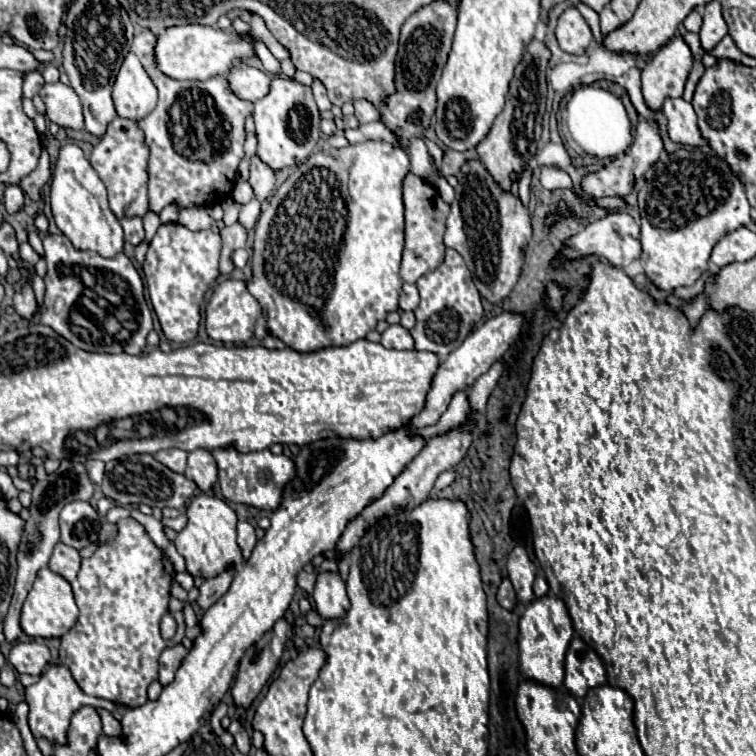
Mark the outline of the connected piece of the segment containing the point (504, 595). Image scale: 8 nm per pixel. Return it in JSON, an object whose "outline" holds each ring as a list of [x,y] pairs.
{"outline":[[[505,578],[503,582],[501,582],[501,586],[499,586],[499,592],[497,592],[497,600],[499,600],[499,604],[503,606],[503,608],[507,608],[507,610],[517,610],[517,594],[515,594],[515,590],[513,590],[513,586],[511,586],[511,582]]]}

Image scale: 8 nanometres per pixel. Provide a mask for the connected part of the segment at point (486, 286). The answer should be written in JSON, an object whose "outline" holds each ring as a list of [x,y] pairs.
{"outline":[[[465,162],[457,174],[457,186],[455,186],[455,200],[451,204],[451,212],[447,218],[447,230],[445,230],[445,244],[447,248],[453,248],[461,254],[465,260],[473,282],[483,298],[489,302],[503,300],[515,286],[521,266],[523,266],[523,246],[531,238],[531,214],[529,208],[521,204],[517,196],[513,196],[509,190],[501,190],[497,186],[497,180],[485,170],[481,162]]]}

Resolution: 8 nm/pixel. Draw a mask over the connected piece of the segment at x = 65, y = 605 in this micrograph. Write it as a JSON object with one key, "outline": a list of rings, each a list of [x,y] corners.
{"outline":[[[43,568],[37,574],[33,588],[29,590],[29,596],[23,604],[23,612],[21,612],[23,632],[31,638],[55,638],[55,636],[59,638],[77,622],[77,616],[79,616],[79,608],[73,598],[71,584],[65,578],[61,578],[57,572]]]}

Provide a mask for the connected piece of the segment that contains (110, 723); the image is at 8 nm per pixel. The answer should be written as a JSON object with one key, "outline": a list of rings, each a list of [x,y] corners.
{"outline":[[[99,708],[99,710],[97,710],[97,714],[101,714],[103,732],[105,732],[107,736],[119,736],[119,734],[121,734],[121,726],[119,726],[119,722],[117,722],[117,720],[107,712],[107,710]]]}

